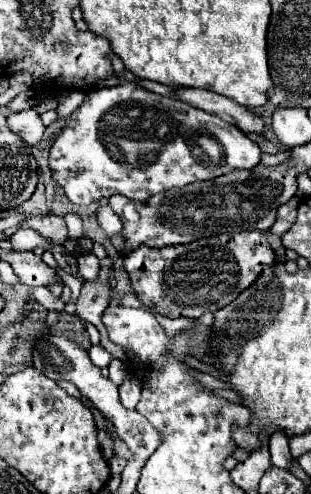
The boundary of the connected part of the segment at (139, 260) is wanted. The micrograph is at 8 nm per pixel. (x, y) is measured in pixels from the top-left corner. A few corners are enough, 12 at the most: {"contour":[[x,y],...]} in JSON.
{"contour":[[266,232],[124,256],[132,292],[168,318],[230,304],[276,256]]}

